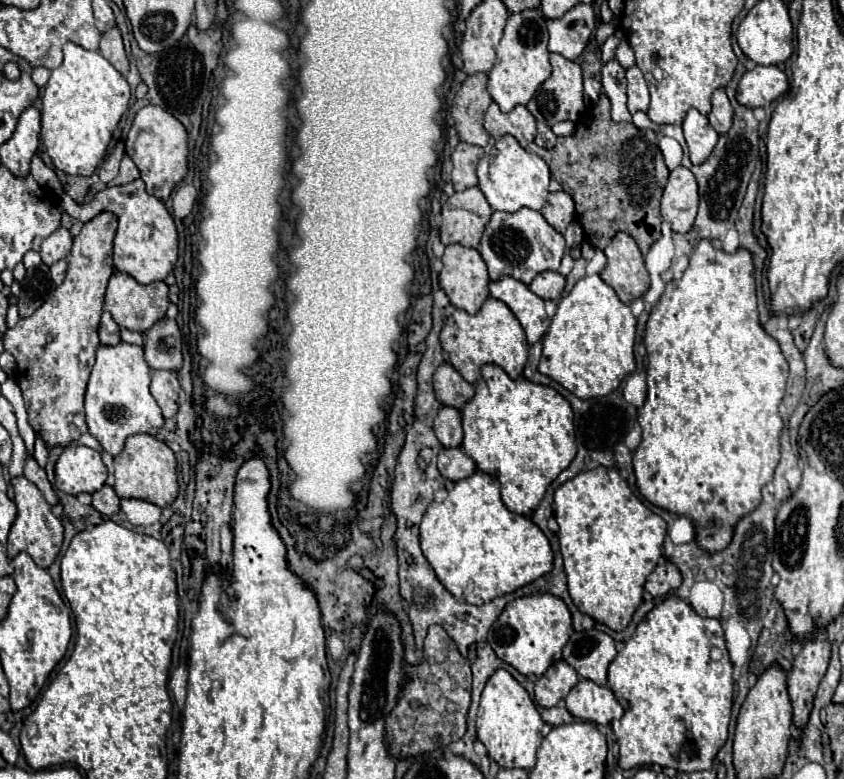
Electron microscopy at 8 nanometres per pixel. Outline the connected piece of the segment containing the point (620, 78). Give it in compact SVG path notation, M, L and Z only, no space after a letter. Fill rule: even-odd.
M616 59L606 63L600 71L602 89L612 103L612 119L616 123L632 121L632 115L626 109L626 77L624 75L626 75L626 69Z

